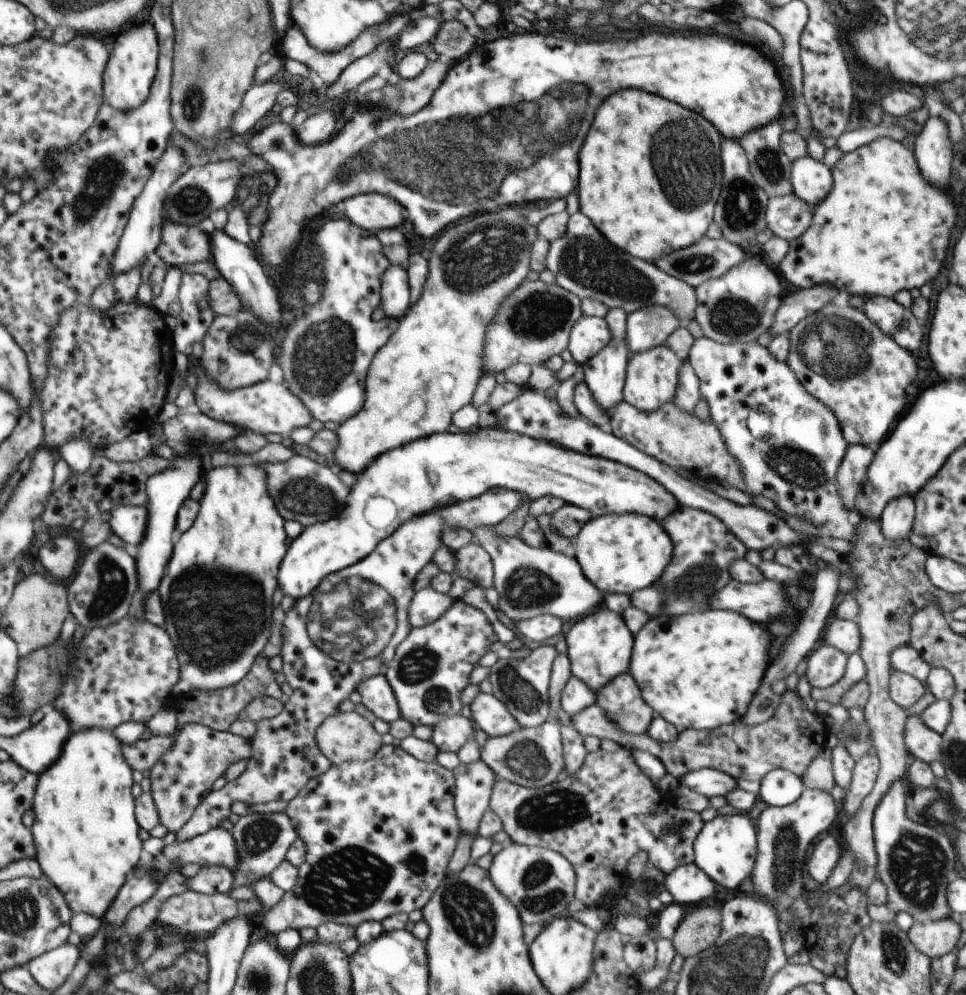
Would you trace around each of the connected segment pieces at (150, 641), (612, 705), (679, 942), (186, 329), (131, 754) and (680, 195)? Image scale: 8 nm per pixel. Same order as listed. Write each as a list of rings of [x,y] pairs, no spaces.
[[[124,616],[123,620],[107,628],[97,627],[86,631],[77,650],[77,660],[67,675],[64,690],[50,705],[50,708],[59,709],[68,718],[71,733],[93,727],[113,730],[131,721],[146,724],[150,716],[162,708],[164,698],[181,678],[181,664],[168,630],[146,620],[138,621],[135,616]]]
[[[627,672],[611,679],[595,694],[597,702],[622,731],[632,735],[647,733],[655,713],[642,699],[640,688]]]
[[[700,904],[683,916],[671,940],[677,955],[696,958],[717,942],[720,932],[720,909]]]
[[[184,273],[179,296],[180,316],[174,330],[174,345],[180,353],[190,352],[192,345],[201,342],[212,325],[215,313],[209,304],[210,281],[199,273]]]
[[[150,736],[146,740],[138,740],[130,746],[124,746],[124,755],[134,770],[143,772],[150,770],[161,760],[176,742],[174,736]]]
[[[620,90],[608,96],[596,110],[594,122],[584,138],[584,146],[580,148],[579,183],[576,190],[580,211],[590,217],[590,222],[593,222],[612,244],[651,263],[676,249],[696,244],[706,234],[712,222],[714,204],[718,200],[718,194],[721,195],[722,139],[718,130],[701,113],[686,110],[672,101],[668,102],[660,96],[654,96],[654,93]]]

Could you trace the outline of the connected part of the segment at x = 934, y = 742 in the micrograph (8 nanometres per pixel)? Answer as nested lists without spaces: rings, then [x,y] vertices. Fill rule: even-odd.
[[[908,716],[905,743],[909,754],[930,765],[936,760],[941,760],[942,742],[941,735],[927,728],[922,723],[921,716]]]

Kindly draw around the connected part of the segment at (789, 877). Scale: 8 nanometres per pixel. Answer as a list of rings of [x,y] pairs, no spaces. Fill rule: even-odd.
[[[804,788],[802,795],[794,803],[784,807],[770,806],[754,821],[757,828],[757,858],[751,873],[754,885],[752,895],[769,901],[775,907],[781,918],[779,922],[782,933],[794,918],[787,909],[794,900],[807,899],[803,884],[806,878],[808,846],[832,826],[838,817],[836,805],[830,792]]]

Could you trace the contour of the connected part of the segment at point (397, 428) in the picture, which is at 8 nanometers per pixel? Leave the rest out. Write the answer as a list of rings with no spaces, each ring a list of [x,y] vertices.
[[[518,206],[518,212],[514,208],[502,208],[498,212],[484,212],[484,214],[476,214],[456,226],[450,226],[448,230],[444,230],[444,234],[440,234],[436,242],[433,242],[433,248],[427,255],[429,262],[429,274],[426,278],[424,289],[419,300],[414,306],[409,308],[407,314],[399,320],[398,328],[384,346],[382,346],[374,359],[371,361],[365,379],[365,400],[362,410],[355,416],[348,418],[340,423],[336,428],[337,446],[333,451],[335,463],[338,464],[336,470],[344,470],[358,475],[362,473],[378,456],[389,452],[390,450],[405,446],[414,440],[434,435],[435,433],[444,433],[451,424],[454,412],[460,410],[465,405],[471,403],[473,393],[475,392],[479,379],[483,376],[482,360],[483,349],[485,344],[485,331],[488,323],[491,322],[495,313],[501,307],[502,300],[506,296],[510,296],[510,292],[514,292],[518,286],[526,279],[530,268],[530,252],[532,252],[532,244],[538,238],[537,226],[530,224],[530,220],[526,220],[524,208]]]

